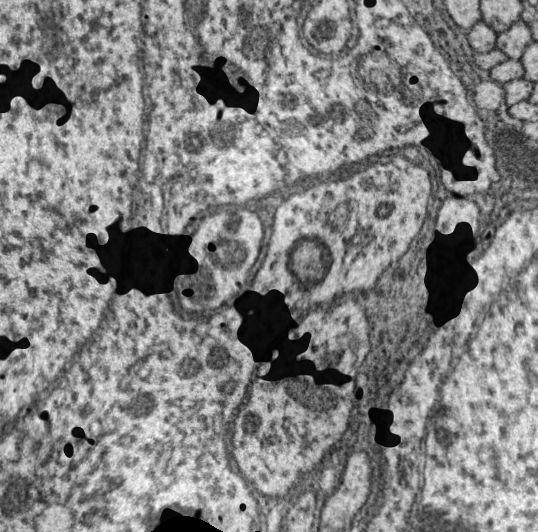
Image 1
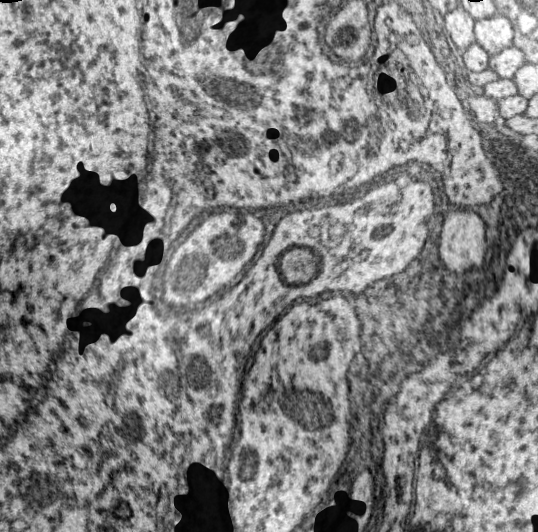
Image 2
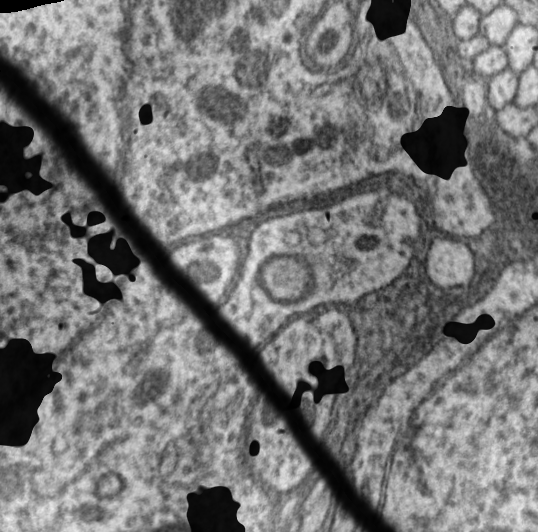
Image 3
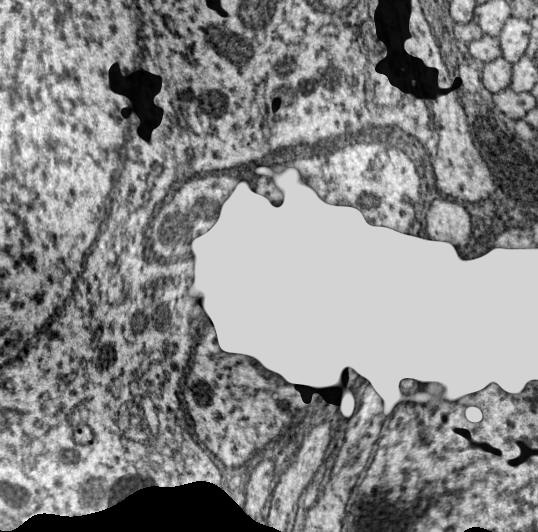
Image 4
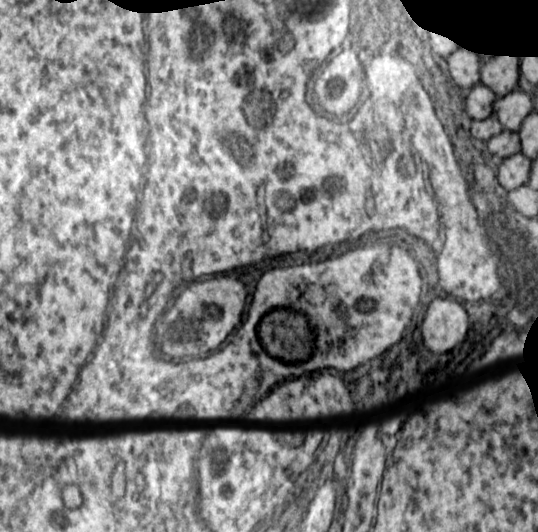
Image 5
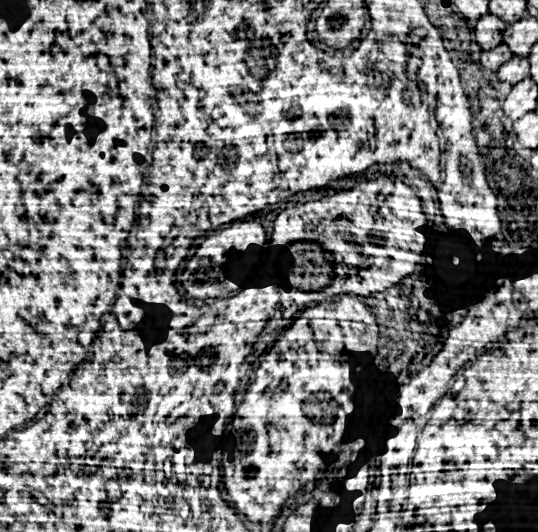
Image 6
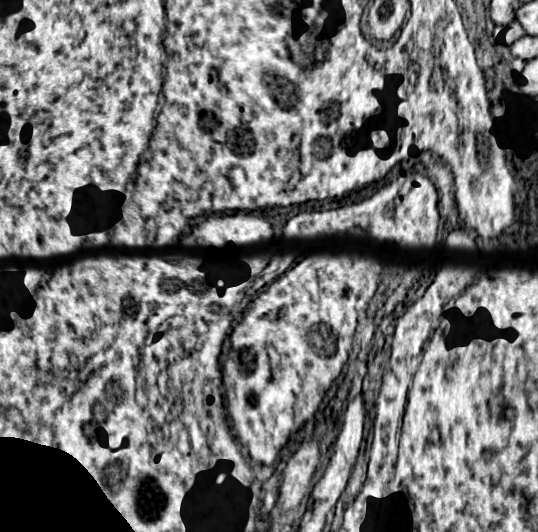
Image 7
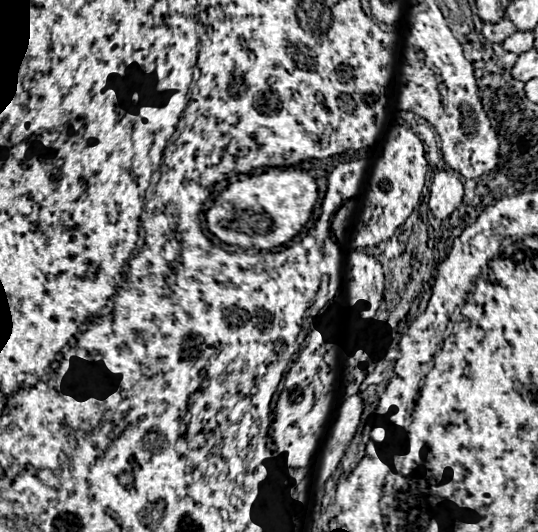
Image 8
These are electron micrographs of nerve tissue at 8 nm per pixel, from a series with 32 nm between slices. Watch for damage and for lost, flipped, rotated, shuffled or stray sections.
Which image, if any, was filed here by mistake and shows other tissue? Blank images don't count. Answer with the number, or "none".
none

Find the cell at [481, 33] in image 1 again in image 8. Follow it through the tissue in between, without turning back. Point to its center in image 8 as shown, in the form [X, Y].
[492, 5]

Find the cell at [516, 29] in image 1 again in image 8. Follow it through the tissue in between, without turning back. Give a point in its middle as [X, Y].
[526, 12]

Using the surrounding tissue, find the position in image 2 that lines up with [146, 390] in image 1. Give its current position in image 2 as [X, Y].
[132, 411]

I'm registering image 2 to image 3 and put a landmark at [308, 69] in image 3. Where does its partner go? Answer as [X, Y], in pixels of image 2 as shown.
[330, 59]

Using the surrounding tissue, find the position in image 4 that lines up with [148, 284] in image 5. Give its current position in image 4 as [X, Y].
[150, 175]

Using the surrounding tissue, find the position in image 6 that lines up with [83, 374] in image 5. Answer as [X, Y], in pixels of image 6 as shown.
[105, 322]

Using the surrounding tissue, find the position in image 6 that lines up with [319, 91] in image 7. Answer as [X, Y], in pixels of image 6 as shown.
[278, 95]

